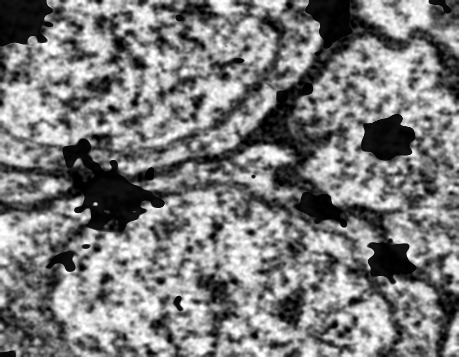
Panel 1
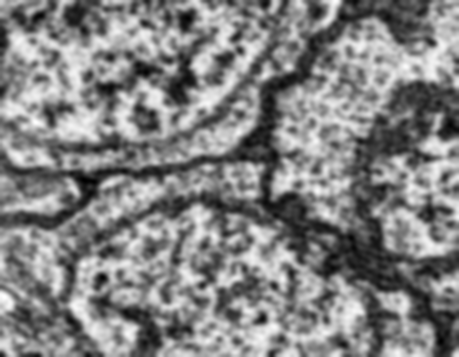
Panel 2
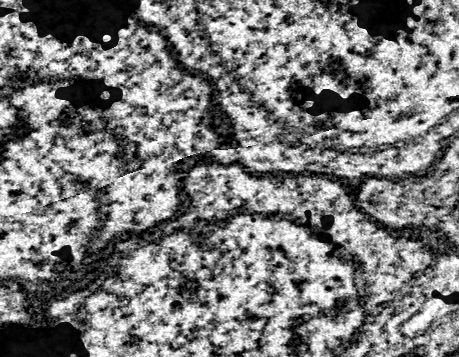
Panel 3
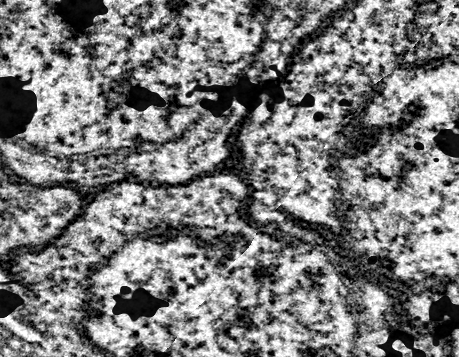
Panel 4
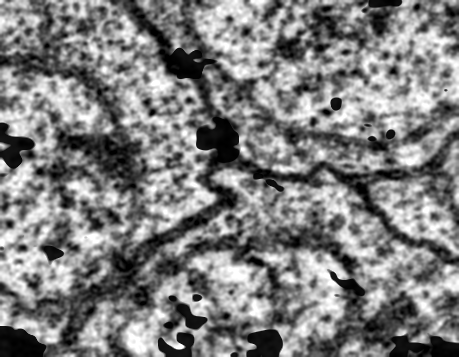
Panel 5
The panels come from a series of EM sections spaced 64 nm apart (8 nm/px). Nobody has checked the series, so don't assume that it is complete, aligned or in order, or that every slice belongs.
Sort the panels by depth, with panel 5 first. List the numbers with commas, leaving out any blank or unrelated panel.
5, 4, 3, 2, 1

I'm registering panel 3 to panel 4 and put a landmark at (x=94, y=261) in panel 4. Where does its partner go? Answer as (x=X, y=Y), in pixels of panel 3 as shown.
(x=342, y=254)

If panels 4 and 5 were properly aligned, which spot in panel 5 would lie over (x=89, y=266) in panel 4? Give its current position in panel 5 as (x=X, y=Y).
(x=362, y=256)

